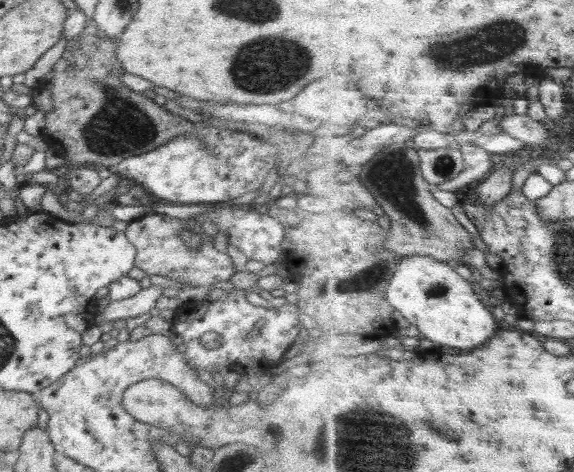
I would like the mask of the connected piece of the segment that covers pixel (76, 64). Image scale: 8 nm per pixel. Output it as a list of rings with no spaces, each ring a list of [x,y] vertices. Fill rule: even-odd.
[[[87,19],[84,31],[67,41],[62,57],[56,62],[50,75],[55,83],[48,77],[40,80],[33,89],[48,90],[52,94],[52,111],[45,115],[45,126],[42,129],[42,139],[54,152],[66,159],[67,165],[92,166],[98,169],[109,168],[122,159],[134,155],[142,155],[148,151],[154,151],[156,147],[176,139],[176,137],[188,137],[194,131],[196,137],[196,123],[192,123],[181,116],[168,112],[160,104],[154,102],[151,94],[140,94],[132,91],[122,83],[122,73],[125,69],[116,57],[116,41],[106,39],[100,35],[97,23],[93,19]]]

